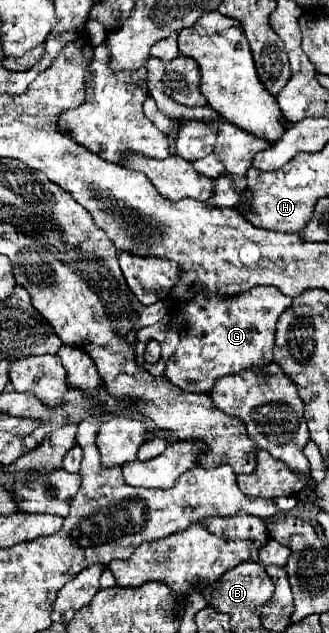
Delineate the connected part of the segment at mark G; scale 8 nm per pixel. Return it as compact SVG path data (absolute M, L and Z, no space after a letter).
M257 286L239 296L201 292L179 308L179 346L167 360L165 376L185 392L209 392L217 378L237 374L273 360L273 338L277 318L292 304L275 286Z

